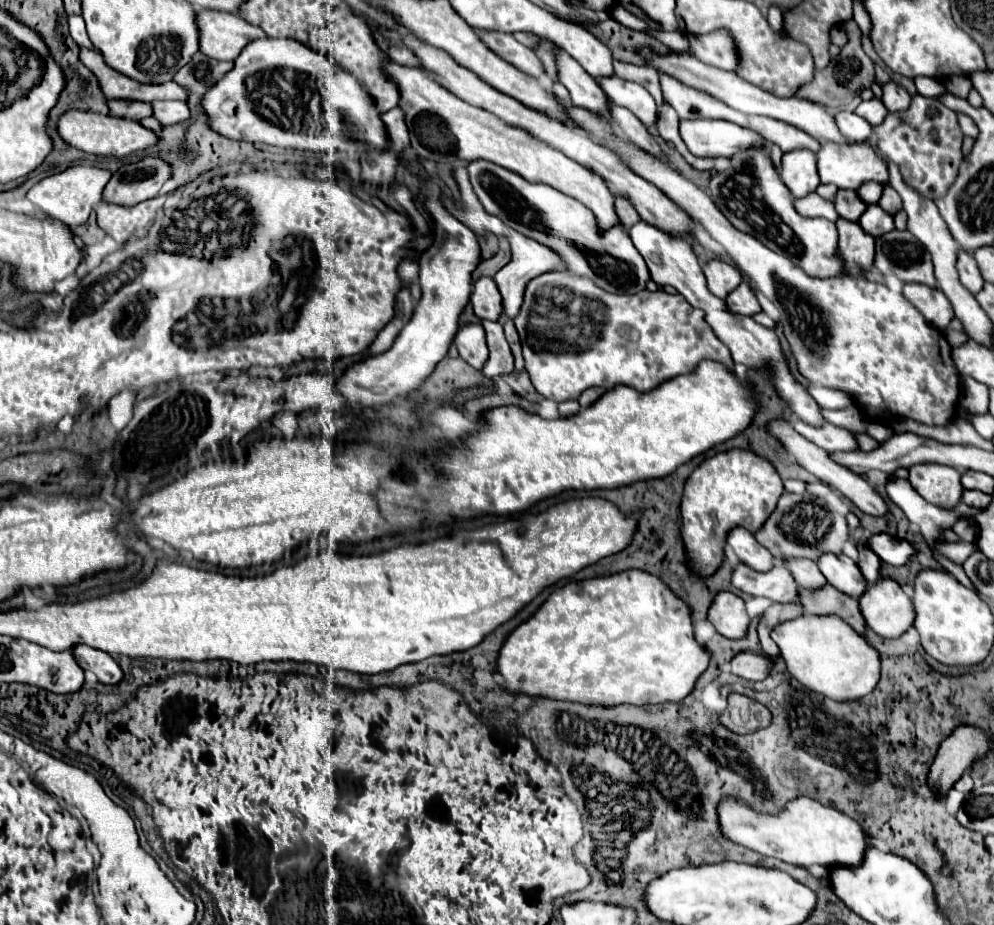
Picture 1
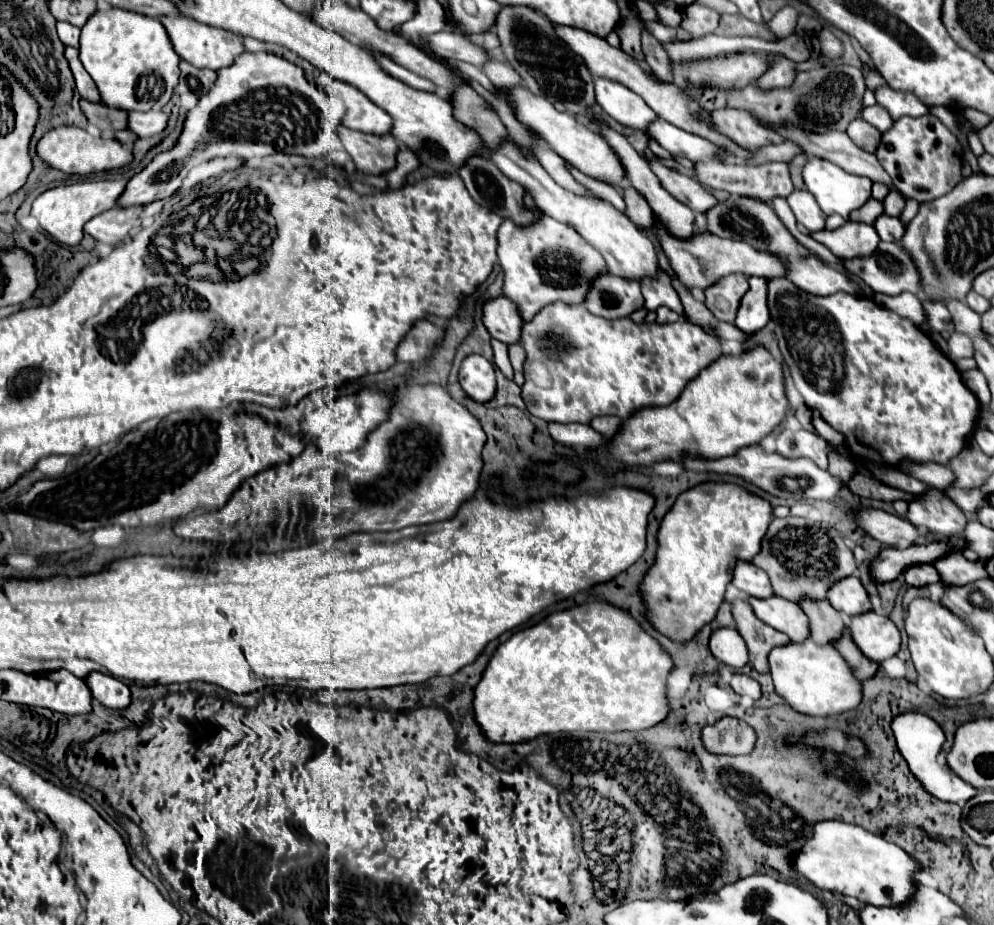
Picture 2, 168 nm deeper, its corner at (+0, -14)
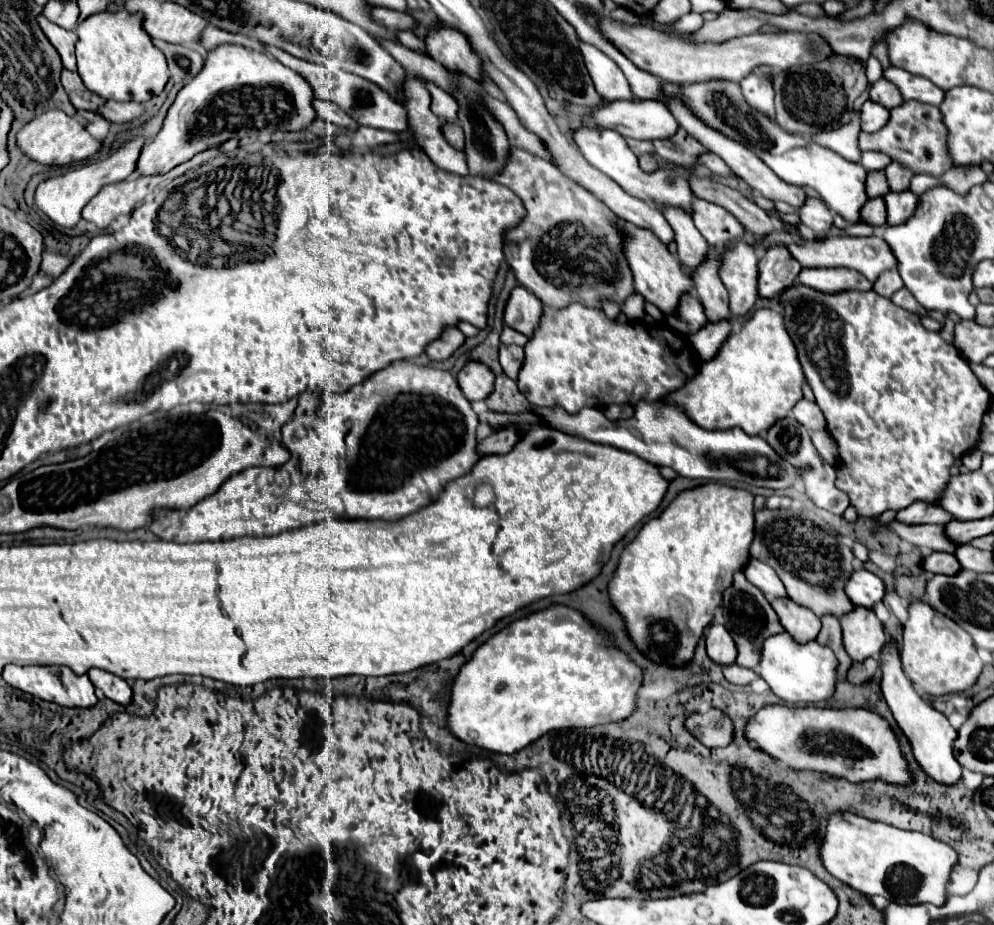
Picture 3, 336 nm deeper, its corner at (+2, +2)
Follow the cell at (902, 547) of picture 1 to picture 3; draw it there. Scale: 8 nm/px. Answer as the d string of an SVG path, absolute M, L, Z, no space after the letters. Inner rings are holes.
M931 552L925 560L923 560L923 568L933 572L933 574L947 574L947 576L955 576L955 572L961 570L959 560L955 560L953 554L945 554L945 552Z

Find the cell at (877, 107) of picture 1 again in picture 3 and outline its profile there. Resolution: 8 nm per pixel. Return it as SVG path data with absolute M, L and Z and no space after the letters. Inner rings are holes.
M877 80L873 86L871 86L871 90L869 90L869 96L871 96L871 100L873 102L877 102L877 104L883 104L885 108L895 108L895 106L899 106L901 102L903 102L903 98L901 98L901 92L899 90L895 90L895 84L891 84L889 80Z

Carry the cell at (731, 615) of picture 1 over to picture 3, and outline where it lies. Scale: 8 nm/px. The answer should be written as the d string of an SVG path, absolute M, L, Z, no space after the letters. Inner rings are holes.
M719 624L709 626L705 644L707 644L707 654L709 654L709 658L715 664L727 666L727 664L733 664L735 662L737 648L735 648L735 642L729 636L729 632L727 632L725 626L719 626Z

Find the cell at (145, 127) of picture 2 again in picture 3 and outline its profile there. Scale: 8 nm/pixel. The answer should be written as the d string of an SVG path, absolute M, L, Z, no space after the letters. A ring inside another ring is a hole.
M109 100L97 108L97 114L111 124L131 122L133 118L141 116L141 112L143 112L143 104L135 104L135 102L113 102L113 100Z

